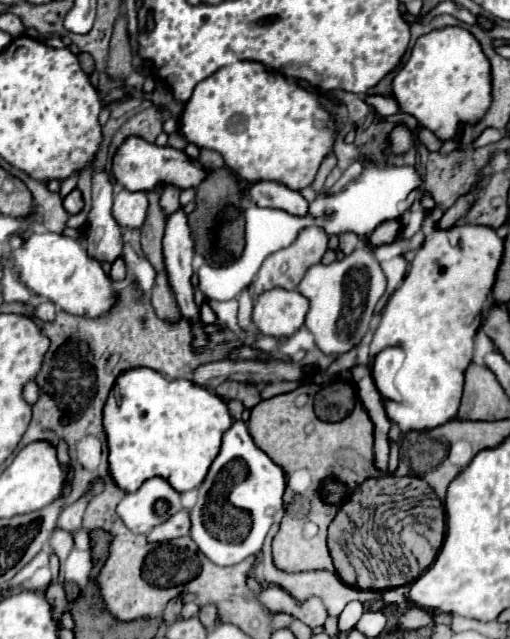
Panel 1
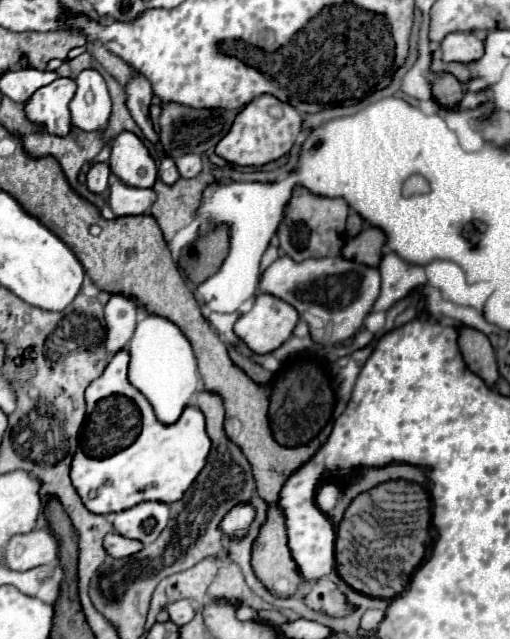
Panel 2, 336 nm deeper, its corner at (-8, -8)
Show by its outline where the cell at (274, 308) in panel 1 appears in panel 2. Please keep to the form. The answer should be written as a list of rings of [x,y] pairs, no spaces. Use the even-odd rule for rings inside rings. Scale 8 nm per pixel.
[[[260,292],[250,312],[234,324],[234,334],[246,342],[254,354],[268,354],[282,346],[298,322],[298,312],[288,302]]]

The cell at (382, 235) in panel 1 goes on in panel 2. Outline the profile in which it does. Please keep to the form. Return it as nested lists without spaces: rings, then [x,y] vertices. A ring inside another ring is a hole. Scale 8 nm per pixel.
[[[364,228],[358,236],[350,238],[344,248],[342,256],[346,260],[356,260],[358,264],[378,266],[382,258],[382,246],[384,246],[384,232],[378,228]]]

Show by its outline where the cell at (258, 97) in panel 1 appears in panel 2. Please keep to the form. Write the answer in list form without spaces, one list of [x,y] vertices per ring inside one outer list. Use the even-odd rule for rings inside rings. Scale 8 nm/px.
[[[262,94],[236,116],[230,132],[216,146],[216,154],[236,166],[264,166],[282,158],[292,148],[300,128],[302,116],[296,112],[296,108],[276,100],[274,96]]]

